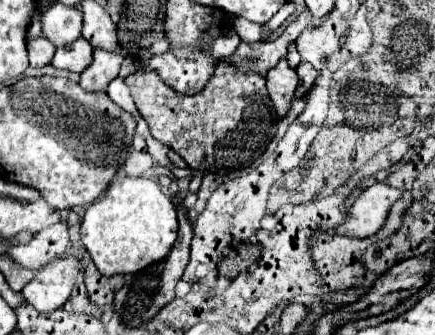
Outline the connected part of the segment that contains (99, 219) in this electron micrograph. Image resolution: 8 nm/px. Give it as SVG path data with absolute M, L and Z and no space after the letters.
M124 176L118 182L112 182L106 194L86 208L80 224L82 244L102 276L134 274L148 264L166 258L176 242L176 232L176 206L160 190L156 180L142 176Z

